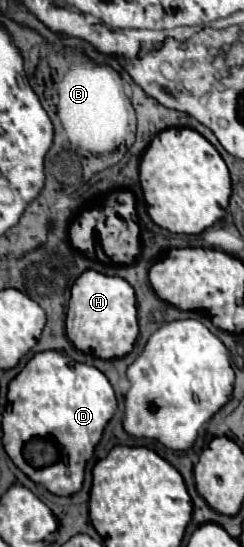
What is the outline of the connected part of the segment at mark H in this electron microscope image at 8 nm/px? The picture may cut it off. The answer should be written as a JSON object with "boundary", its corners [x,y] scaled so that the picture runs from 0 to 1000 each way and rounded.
{"boundary":[[[344,495],[295,521],[295,543],[270,569],[270,612],[311,638],[410,656],[525,649],[566,616],[549,528],[500,506]]]}

